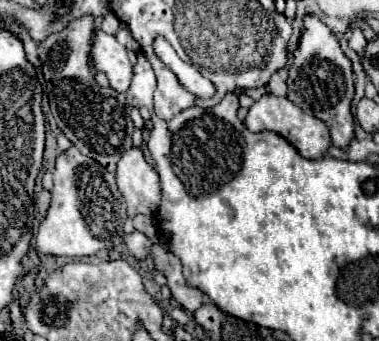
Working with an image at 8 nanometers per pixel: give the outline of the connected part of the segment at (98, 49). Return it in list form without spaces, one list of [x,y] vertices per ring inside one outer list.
[[[103,30],[95,32],[93,50],[91,50],[95,70],[107,74],[109,84],[117,92],[127,92],[133,80],[133,62],[129,60],[129,52],[121,46],[113,36]]]

